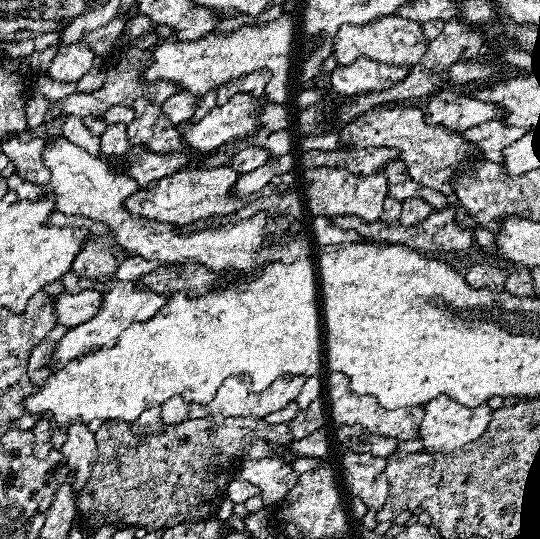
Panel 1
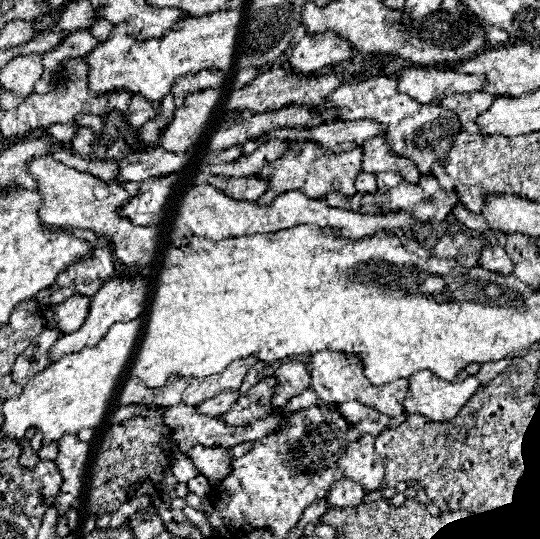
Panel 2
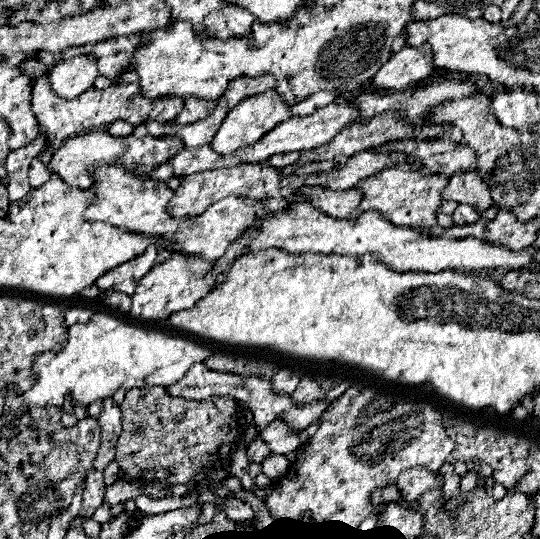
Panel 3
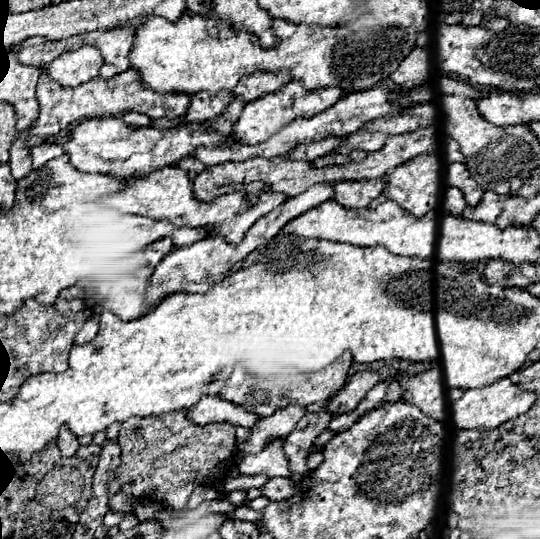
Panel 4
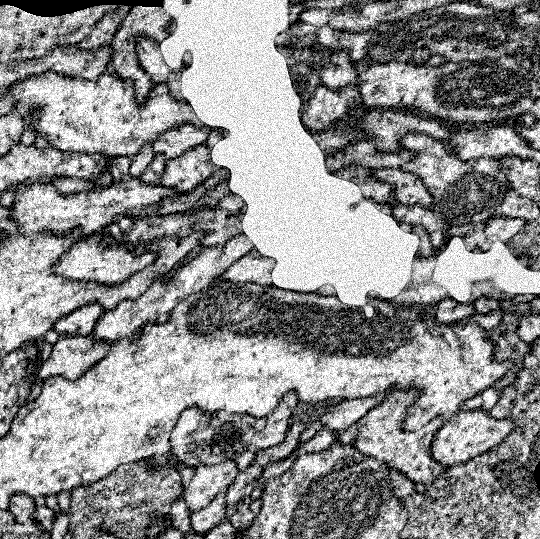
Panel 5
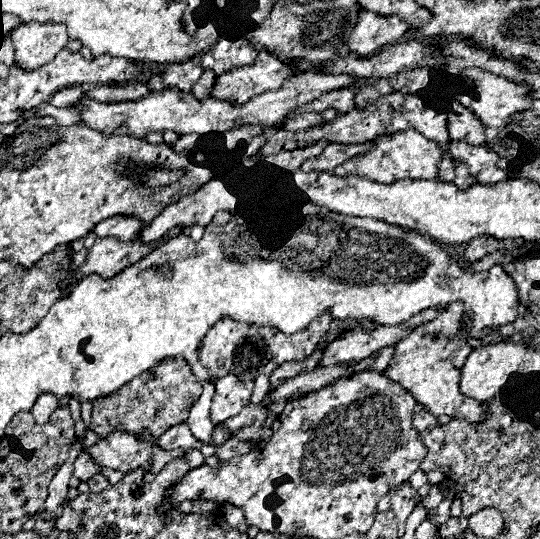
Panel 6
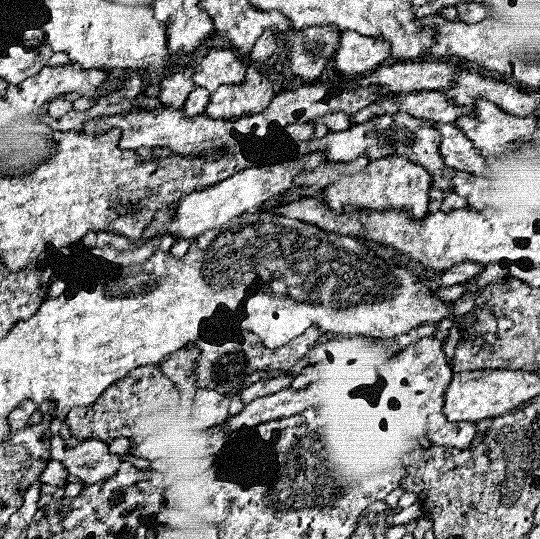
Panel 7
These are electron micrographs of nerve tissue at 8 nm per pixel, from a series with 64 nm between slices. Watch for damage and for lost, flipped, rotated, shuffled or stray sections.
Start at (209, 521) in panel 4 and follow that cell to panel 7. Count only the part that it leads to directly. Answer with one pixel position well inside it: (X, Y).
(298, 493)

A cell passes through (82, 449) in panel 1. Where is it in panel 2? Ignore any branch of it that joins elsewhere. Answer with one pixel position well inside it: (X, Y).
(72, 461)

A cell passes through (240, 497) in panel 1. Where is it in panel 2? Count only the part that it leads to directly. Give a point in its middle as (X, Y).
(182, 467)

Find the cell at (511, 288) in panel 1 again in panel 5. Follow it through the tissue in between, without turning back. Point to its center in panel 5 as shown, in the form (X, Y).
(532, 327)

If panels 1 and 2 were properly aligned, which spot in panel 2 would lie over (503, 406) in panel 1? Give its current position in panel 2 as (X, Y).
(484, 377)

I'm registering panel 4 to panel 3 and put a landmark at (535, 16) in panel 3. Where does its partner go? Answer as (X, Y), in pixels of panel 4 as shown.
(517, 21)

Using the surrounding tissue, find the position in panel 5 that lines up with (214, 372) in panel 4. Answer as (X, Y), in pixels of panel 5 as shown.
(158, 428)

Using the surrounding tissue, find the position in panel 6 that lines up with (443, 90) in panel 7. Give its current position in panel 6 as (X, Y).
(451, 66)

